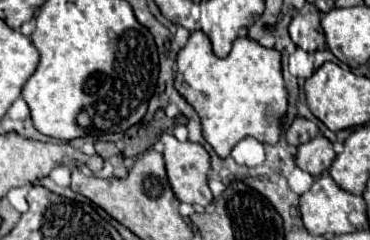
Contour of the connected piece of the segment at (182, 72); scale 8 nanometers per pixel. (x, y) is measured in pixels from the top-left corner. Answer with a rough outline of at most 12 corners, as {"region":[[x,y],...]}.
{"region":[[194,31],[176,91],[224,159],[274,145],[288,111],[280,51],[238,37],[228,57]]}

